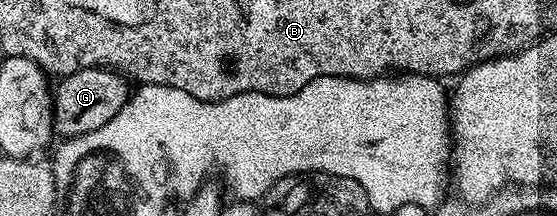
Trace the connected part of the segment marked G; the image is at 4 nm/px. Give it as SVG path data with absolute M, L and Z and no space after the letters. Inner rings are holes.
M87 67L63 76L55 84L52 97L52 117L54 127L67 137L79 137L102 129L126 105L130 94L130 83L119 71L110 71L106 67Z

